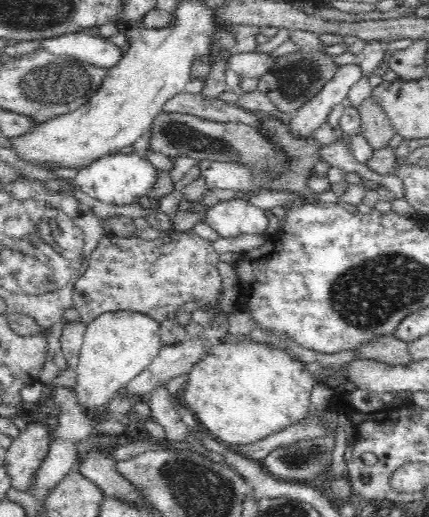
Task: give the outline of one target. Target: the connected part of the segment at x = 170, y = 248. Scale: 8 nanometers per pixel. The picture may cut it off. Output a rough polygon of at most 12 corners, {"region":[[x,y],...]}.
{"region":[[193,231],[104,235],[75,281],[85,325],[108,311],[161,323],[222,291]]}

